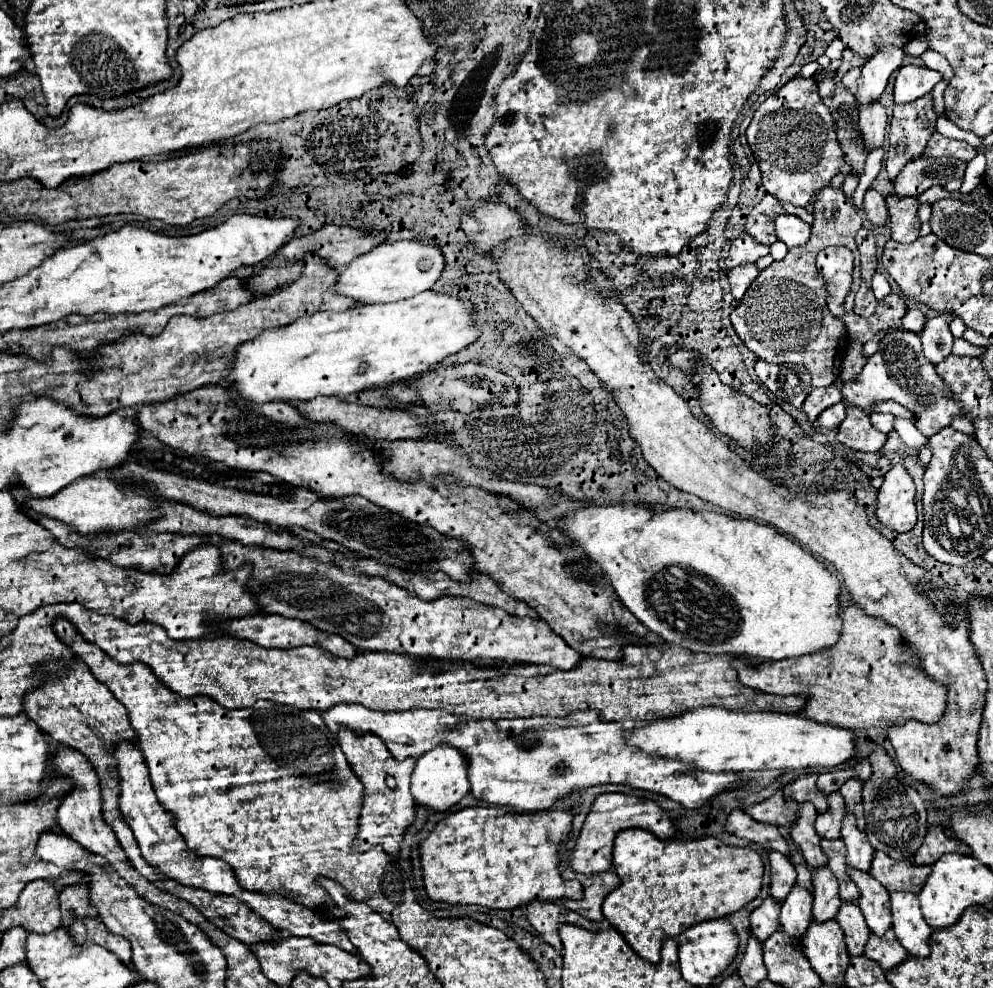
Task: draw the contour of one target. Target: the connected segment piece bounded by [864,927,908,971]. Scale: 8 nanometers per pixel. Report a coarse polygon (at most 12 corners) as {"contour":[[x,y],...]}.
{"contour":[[892,927],[870,933],[864,955],[884,971],[906,959]]}

